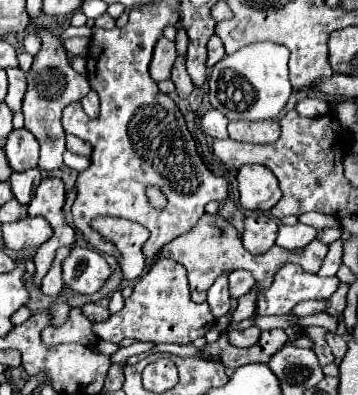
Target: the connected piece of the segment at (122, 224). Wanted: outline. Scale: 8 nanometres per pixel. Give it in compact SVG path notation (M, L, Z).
M95 217L91 221L91 229L121 251L119 265L123 269L123 277L127 281L135 281L145 269L141 245L149 239L147 227L123 217Z

